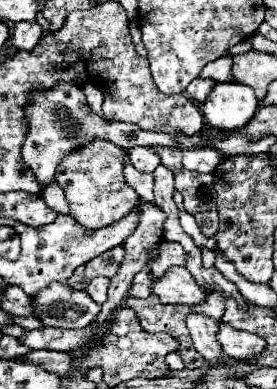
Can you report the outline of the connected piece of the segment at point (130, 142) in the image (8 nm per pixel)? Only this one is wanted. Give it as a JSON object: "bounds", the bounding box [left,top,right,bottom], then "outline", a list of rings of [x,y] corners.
{"bounds":[21,83,171,189],"outline":[[[57,83],[55,87],[49,89],[33,89],[31,101],[27,103],[27,107],[23,107],[23,111],[27,119],[27,135],[21,147],[21,157],[23,163],[33,171],[37,181],[43,185],[43,189],[55,181],[57,165],[73,149],[79,149],[95,139],[105,139],[123,149],[133,149],[139,145],[171,147],[167,145],[169,139],[163,139],[163,133],[143,131],[137,125],[129,125],[129,123],[105,121],[103,117],[93,113],[93,109],[87,105],[85,93],[75,83]]]}

